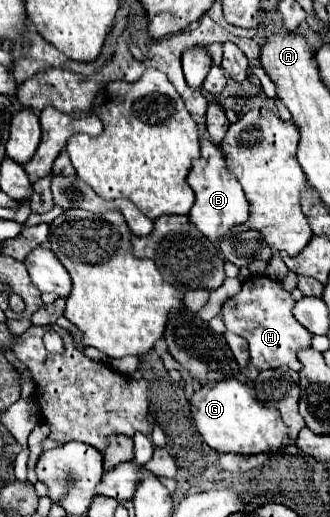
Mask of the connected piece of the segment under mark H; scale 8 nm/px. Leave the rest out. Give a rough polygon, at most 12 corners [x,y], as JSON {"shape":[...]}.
{"shape":[[265,275],[243,281],[221,305],[227,329],[247,339],[255,379],[301,369],[311,333],[295,301]]}

